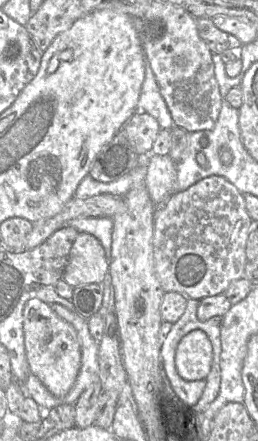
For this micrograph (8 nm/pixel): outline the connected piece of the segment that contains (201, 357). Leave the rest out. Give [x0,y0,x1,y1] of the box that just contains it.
[175,329,213,382]

